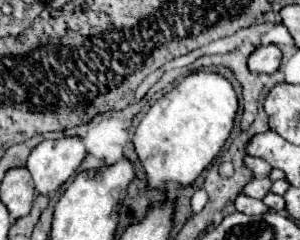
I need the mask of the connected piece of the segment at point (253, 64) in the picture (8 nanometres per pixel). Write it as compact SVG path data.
M275 44L269 46L259 46L251 56L249 56L249 70L251 72L265 72L273 74L279 64L281 64L281 50Z

